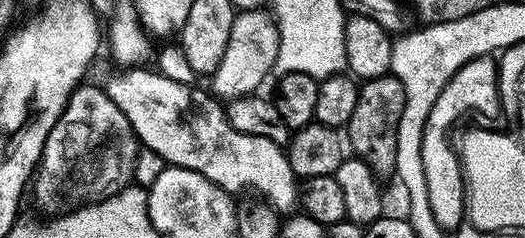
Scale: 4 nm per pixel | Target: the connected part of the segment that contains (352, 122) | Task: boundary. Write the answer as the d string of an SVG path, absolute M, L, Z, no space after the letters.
M390 73L379 78L368 78L359 87L357 108L353 108L353 116L347 121L345 138L353 149L354 157L360 158L375 173L375 177L386 180L396 173L397 136L401 124L401 112L405 112L405 88L401 80Z

